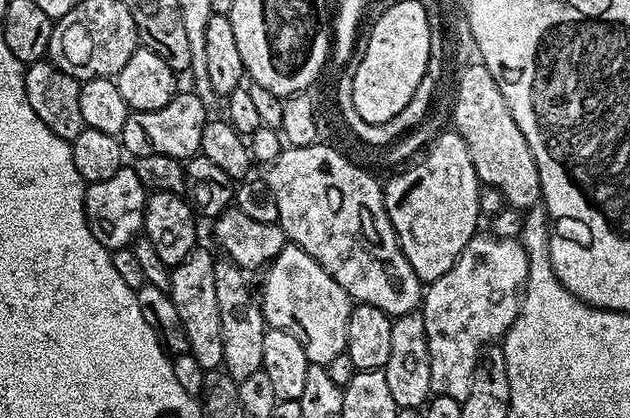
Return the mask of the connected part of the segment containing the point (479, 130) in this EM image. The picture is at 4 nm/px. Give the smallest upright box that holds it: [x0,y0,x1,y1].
[453,68,543,213]

